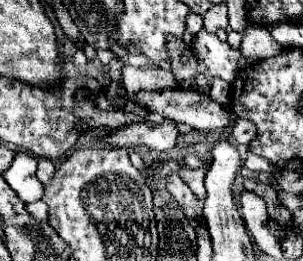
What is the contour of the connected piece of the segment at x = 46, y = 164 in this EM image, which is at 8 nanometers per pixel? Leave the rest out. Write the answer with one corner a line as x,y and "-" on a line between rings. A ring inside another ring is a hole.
39,159
39,169
37,169
37,177
39,177
39,181
45,185
45,183
49,183
49,177
55,173
55,167
53,167
53,163
49,161
49,159

